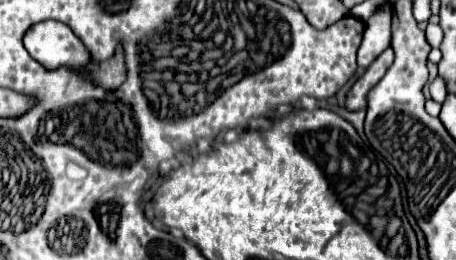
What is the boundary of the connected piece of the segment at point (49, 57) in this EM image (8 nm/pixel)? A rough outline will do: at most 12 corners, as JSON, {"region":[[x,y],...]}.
{"region":[[58,20],[28,28],[24,46],[50,70],[84,64],[80,38]]}

